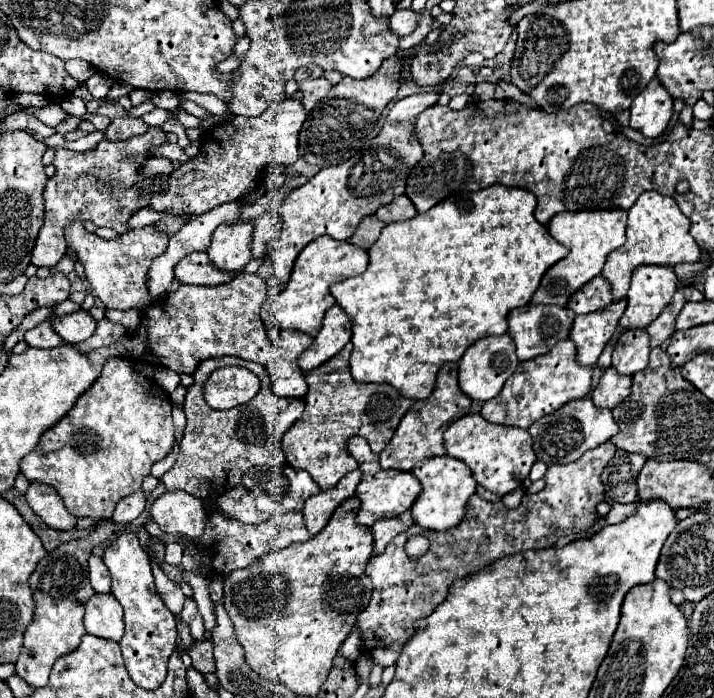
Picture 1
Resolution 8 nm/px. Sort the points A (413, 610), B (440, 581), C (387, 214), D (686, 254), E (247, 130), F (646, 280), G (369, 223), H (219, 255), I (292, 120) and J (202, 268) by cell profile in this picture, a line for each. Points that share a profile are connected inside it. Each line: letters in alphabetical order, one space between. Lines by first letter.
A B
C
D
E I
F
G
H
J

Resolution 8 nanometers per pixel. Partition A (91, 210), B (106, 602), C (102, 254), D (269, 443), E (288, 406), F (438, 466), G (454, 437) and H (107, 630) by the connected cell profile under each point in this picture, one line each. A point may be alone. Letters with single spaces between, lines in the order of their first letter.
A
B H
C
D E
F
G

